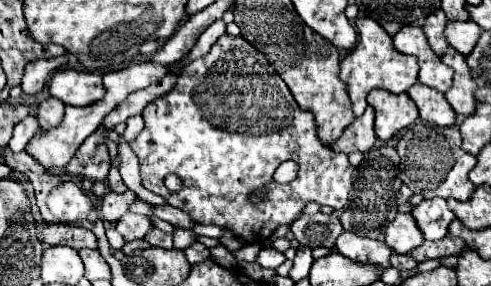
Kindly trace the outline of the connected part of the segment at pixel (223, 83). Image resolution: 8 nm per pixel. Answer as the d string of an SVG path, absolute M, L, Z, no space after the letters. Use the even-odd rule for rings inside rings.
M224 33L212 45L208 55L184 67L176 81L176 87L166 97L160 97L146 105L146 109L142 111L144 129L130 147L140 161L140 177L146 189L164 197L168 205L186 211L194 223L220 225L236 233L236 237L240 237L244 243L260 245L274 233L276 227L292 223L310 201L340 211L346 205L352 189L354 167L350 165L346 153L336 153L320 143L310 111L298 109L282 77L270 67L260 67L258 59L266 63L266 57L258 57L258 49L246 43L244 37L232 37ZM288 159L298 163L298 175L288 185L276 185L272 175L276 167ZM168 173L176 173L182 179L180 191L174 193L166 189L164 177ZM258 189L266 189L260 205L250 201L252 193L256 193Z

